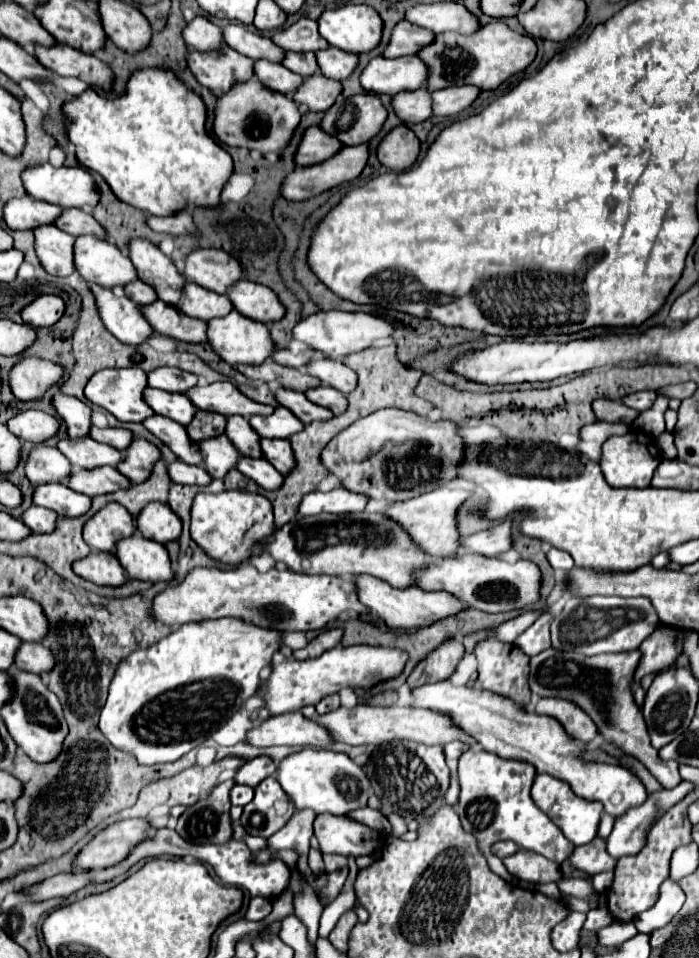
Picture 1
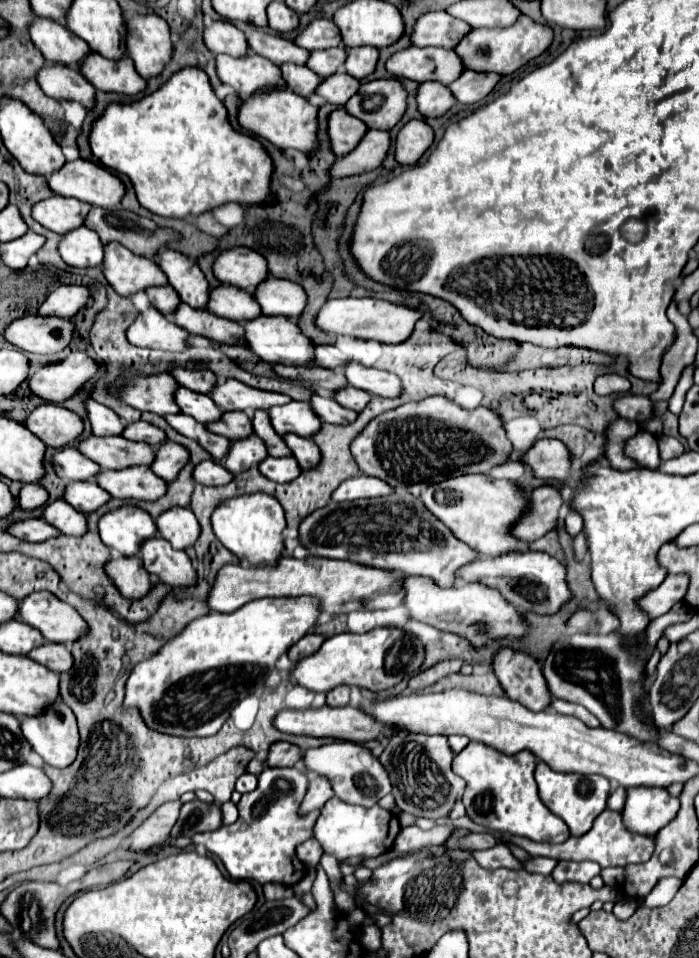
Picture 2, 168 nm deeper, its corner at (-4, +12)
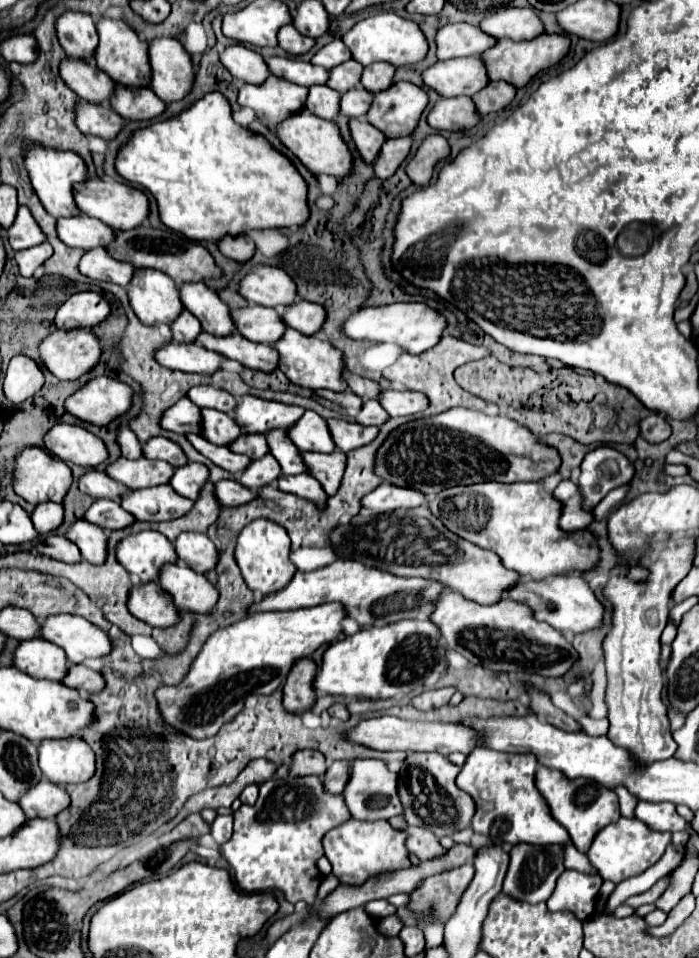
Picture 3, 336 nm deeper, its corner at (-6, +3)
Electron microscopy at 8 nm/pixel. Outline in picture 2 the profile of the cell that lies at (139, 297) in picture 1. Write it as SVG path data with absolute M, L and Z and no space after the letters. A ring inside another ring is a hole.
M168 284L168 286L160 286L160 288L148 288L146 290L150 302L168 318L172 320L172 316L176 314L176 308L180 306L180 296L176 296L176 290Z

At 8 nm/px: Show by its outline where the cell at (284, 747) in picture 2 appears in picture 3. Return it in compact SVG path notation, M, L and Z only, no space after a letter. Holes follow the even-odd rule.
M296 751L292 755L290 773L292 775L322 775L326 771L326 763L322 759L322 753L318 751Z

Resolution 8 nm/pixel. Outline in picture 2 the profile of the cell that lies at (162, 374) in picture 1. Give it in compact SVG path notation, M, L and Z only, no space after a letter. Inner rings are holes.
M172 368L170 372L176 382L184 388L190 388L194 392L200 392L200 394L208 394L212 392L212 384L216 384L216 376L214 372L210 372L208 368L202 368L202 370L192 370L192 368Z

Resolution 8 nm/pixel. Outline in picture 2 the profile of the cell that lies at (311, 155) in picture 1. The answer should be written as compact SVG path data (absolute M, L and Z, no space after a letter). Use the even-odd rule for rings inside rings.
M344 108L334 110L328 120L328 134L334 154L346 156L348 152L352 152L352 148L356 148L356 144L360 144L360 140L364 138L366 130L368 126L362 120L350 116Z

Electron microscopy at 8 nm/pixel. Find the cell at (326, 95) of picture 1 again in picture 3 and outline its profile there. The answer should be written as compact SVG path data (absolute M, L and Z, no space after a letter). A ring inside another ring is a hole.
M354 87L340 97L340 111L346 117L362 117L366 109L370 107L370 97L372 93L366 91L364 87Z

